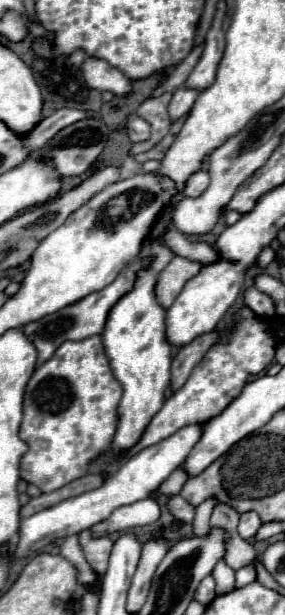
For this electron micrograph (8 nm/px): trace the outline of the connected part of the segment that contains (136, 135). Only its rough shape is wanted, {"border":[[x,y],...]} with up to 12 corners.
{"border":[[143,118],[127,122],[131,142],[145,142],[151,128]]}

